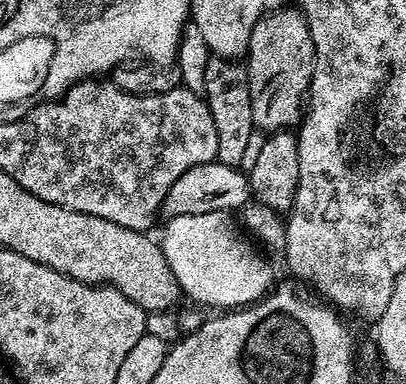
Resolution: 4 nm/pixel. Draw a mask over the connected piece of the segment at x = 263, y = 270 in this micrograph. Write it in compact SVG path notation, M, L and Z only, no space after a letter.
M233 213L176 216L165 224L166 231L160 238L162 251L176 276L179 291L192 301L202 306L245 308L266 297L275 285L269 264L254 251L255 243L244 233Z

